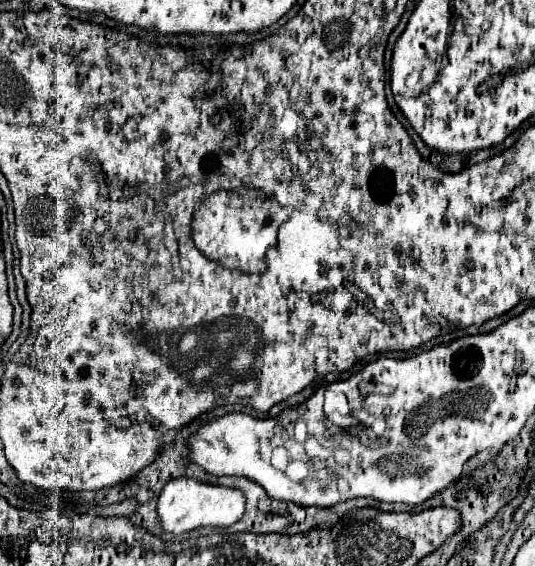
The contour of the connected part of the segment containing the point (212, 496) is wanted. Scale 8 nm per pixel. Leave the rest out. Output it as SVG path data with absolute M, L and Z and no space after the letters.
M176 478L170 480L160 496L158 496L158 520L164 532L170 534L184 534L200 526L230 526L242 518L246 510L246 498L240 490L228 488L228 486L214 486L204 484L194 478Z

